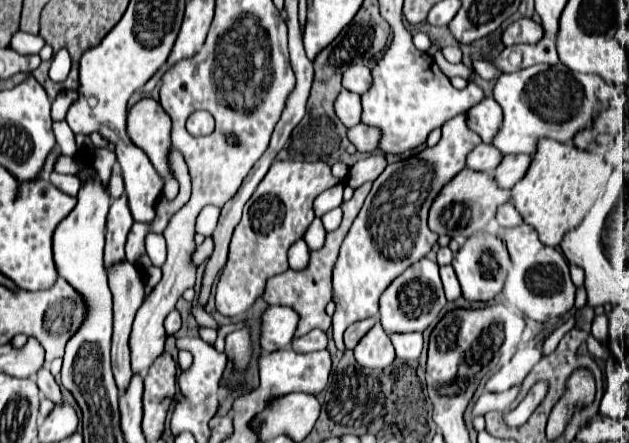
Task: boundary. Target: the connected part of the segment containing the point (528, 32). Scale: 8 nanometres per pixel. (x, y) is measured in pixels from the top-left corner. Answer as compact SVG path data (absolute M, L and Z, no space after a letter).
M519 18L519 20L515 20L501 34L503 46L537 44L541 38L543 38L543 28L537 22L533 22L531 18Z

